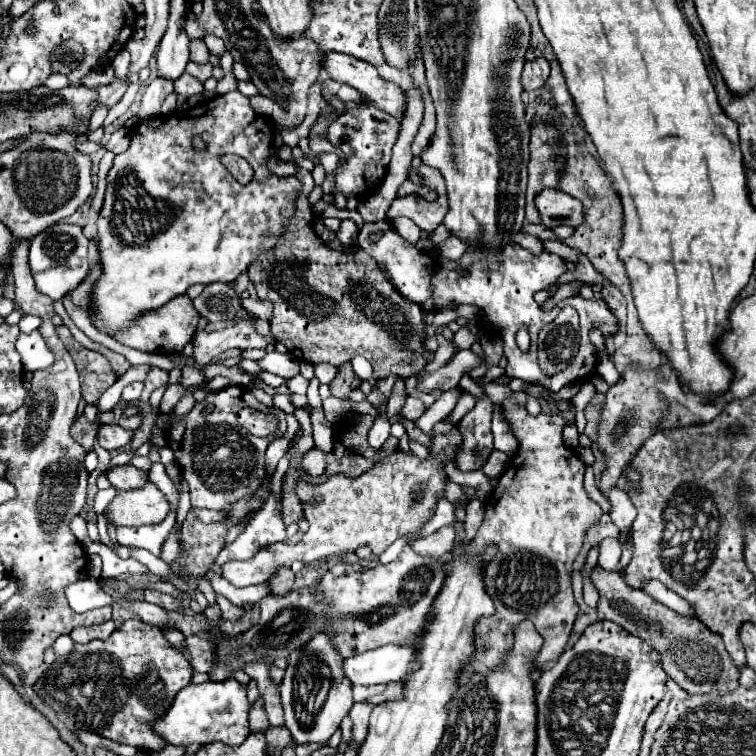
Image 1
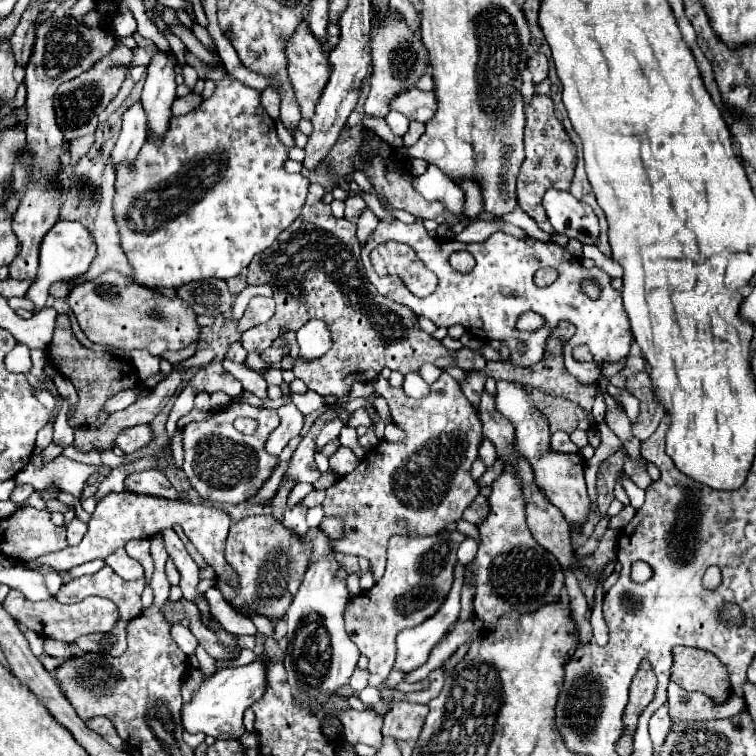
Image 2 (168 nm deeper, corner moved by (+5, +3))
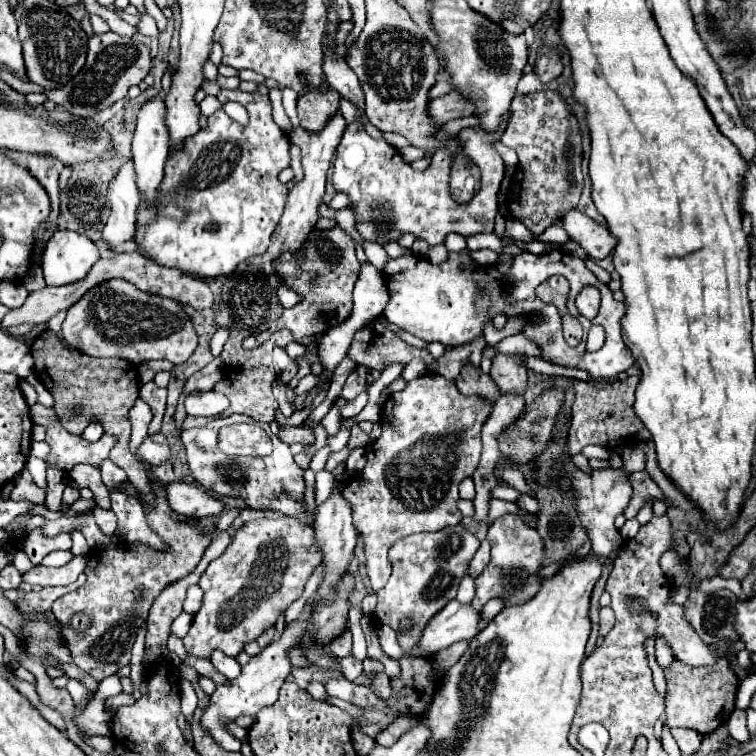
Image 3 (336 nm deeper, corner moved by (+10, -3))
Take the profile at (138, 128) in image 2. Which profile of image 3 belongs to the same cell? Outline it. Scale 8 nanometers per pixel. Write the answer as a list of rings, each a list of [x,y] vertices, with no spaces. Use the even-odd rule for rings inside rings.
[[[132,159],[126,161],[110,179],[108,199],[110,199],[110,217],[106,227],[102,229],[102,237],[112,251],[118,251],[124,241],[130,241],[134,237],[136,209],[140,201]]]

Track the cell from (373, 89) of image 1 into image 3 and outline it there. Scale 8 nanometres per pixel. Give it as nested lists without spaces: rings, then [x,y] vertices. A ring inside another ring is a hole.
[[[450,91],[444,97],[428,101],[428,113],[436,127],[442,127],[444,123],[458,119],[458,117],[468,117],[472,111],[474,111],[474,105],[464,101],[462,95],[456,91]]]

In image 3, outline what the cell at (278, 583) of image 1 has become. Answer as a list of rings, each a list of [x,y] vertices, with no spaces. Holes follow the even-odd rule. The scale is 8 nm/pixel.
[[[280,517],[280,519],[256,519],[244,523],[226,551],[214,559],[208,569],[200,577],[200,587],[204,591],[204,601],[200,611],[194,615],[194,623],[184,637],[184,647],[196,657],[210,659],[212,651],[220,649],[230,657],[236,657],[248,641],[258,639],[264,631],[276,625],[278,617],[304,593],[304,585],[314,573],[320,563],[320,551],[314,541],[314,531],[310,525],[294,519],[294,517]]]

